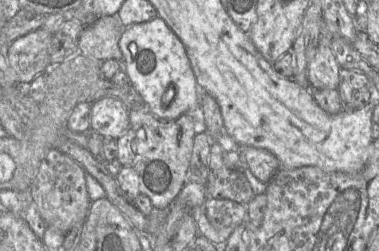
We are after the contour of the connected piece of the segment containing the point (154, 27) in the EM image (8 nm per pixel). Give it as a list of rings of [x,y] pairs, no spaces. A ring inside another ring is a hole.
[[[160,16],[125,28],[119,47],[132,85],[157,118],[174,121],[186,113],[193,113],[200,107],[197,81],[185,46]],[[169,86],[174,86],[175,96],[169,105],[164,106],[162,99]]]

